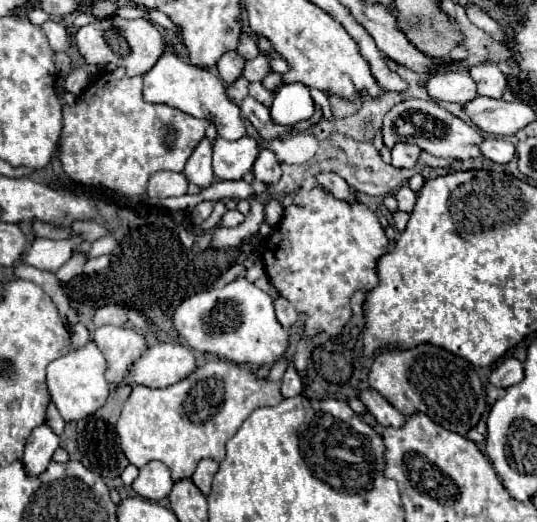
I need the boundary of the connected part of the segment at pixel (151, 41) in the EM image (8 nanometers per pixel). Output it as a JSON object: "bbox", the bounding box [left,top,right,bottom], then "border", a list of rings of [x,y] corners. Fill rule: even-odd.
{"bbox":[75,18,167,76],"border":[[[115,18],[115,20],[105,20],[105,22],[93,22],[79,28],[75,40],[87,64],[105,66],[113,62],[115,66],[123,66],[129,76],[139,76],[151,70],[167,46],[163,34],[159,32],[159,26],[151,24],[145,18],[137,18],[137,20]]]}

